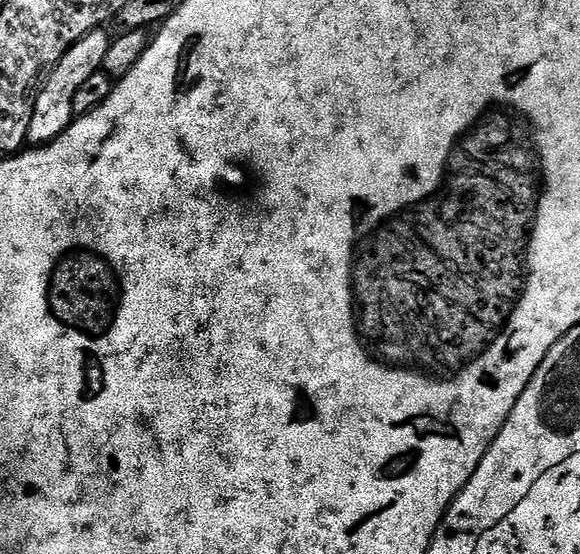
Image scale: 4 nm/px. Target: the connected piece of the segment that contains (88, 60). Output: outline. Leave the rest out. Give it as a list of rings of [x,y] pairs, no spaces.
[[[97,29],[86,33],[82,41],[68,47],[68,52],[58,61],[58,65],[50,73],[44,90],[38,93],[38,101],[34,105],[34,117],[30,117],[30,129],[28,130],[28,143],[43,145],[53,143],[62,132],[72,124],[74,118],[74,93],[78,93],[79,87],[94,77],[94,73],[102,70],[106,61],[106,49],[110,49],[112,39],[107,35],[107,30]]]

